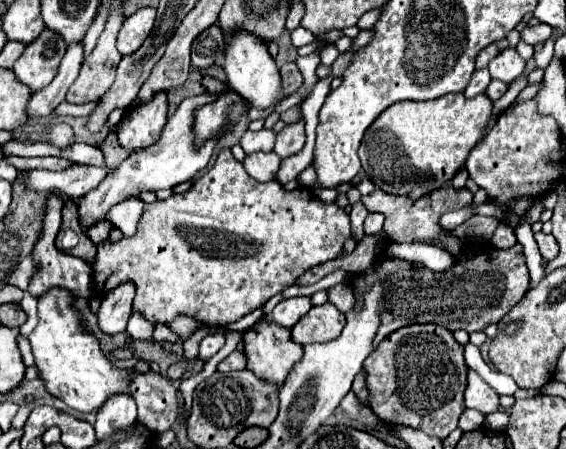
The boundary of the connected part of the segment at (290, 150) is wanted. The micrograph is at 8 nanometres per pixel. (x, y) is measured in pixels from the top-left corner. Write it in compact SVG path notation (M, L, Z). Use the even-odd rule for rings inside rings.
M299 120L299 122L293 122L293 124L287 124L279 134L277 134L277 142L275 142L275 154L279 154L281 158L287 158L287 156L293 156L297 154L303 144L305 144L305 130L303 130L305 122Z

